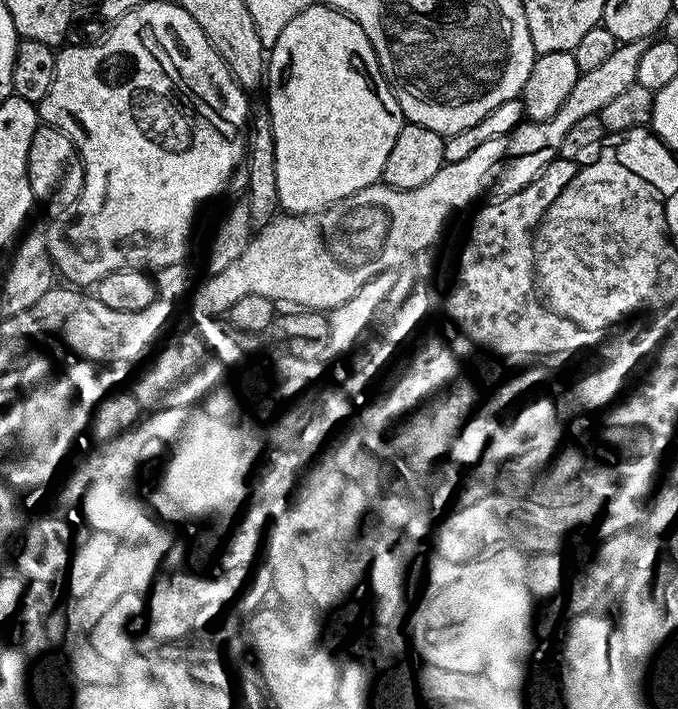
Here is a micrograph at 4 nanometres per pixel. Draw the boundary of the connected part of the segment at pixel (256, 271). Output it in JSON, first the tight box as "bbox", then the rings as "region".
{"bbox":[187,40,645,326],"region":[[[635,40],[629,44],[617,43],[614,54],[610,54],[608,61],[601,62],[595,70],[580,73],[578,82],[574,82],[574,90],[570,90],[569,97],[562,104],[562,110],[558,110],[554,118],[525,122],[519,124],[510,134],[490,138],[490,142],[478,146],[478,150],[462,158],[462,162],[445,163],[442,170],[438,170],[438,174],[434,174],[434,178],[426,182],[426,186],[418,186],[414,190],[398,190],[383,182],[377,182],[320,212],[311,212],[309,216],[284,214],[273,219],[270,226],[253,235],[250,246],[246,248],[246,254],[242,254],[242,258],[234,262],[234,266],[226,266],[226,270],[221,272],[212,272],[209,280],[201,288],[199,285],[191,293],[187,301],[188,316],[193,320],[191,323],[199,326],[207,320],[223,317],[223,312],[224,315],[231,313],[232,307],[242,302],[242,298],[250,298],[250,294],[262,294],[263,297],[277,302],[285,300],[288,304],[296,304],[292,306],[300,310],[331,310],[342,306],[342,302],[347,302],[349,298],[354,298],[354,294],[358,294],[358,290],[362,290],[362,286],[366,286],[366,282],[370,282],[378,274],[396,272],[400,267],[403,269],[411,265],[417,257],[431,249],[428,247],[443,234],[444,227],[451,222],[452,216],[483,201],[487,192],[493,192],[491,195],[496,198],[513,196],[518,190],[538,179],[544,169],[559,157],[566,130],[570,130],[574,122],[599,114],[604,106],[618,97],[618,94],[622,94],[627,87],[636,83],[638,61],[642,58],[645,47],[645,41],[642,40]]]}

